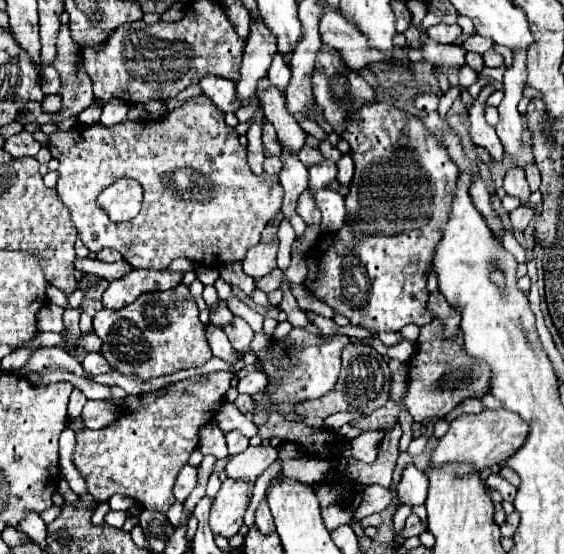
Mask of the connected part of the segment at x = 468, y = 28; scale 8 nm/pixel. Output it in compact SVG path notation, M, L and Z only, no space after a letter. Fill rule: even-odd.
M458 16L457 24L462 28L462 36L460 36L453 44L462 45L471 35L476 34L475 28L470 18Z

